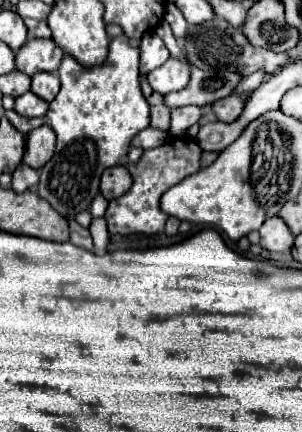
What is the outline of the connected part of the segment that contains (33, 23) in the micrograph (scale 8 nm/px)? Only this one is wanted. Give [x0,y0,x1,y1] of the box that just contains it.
[24,18,50,38]

